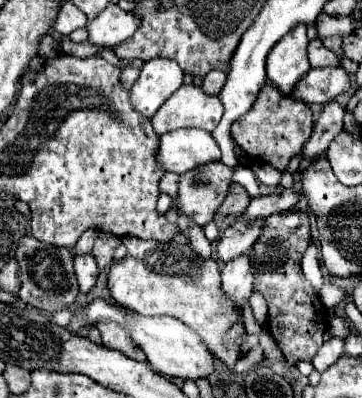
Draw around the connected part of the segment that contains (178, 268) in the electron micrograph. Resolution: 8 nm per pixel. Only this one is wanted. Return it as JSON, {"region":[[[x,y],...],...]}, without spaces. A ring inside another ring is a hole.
{"region":[[[126,237],[124,241],[128,253],[122,261],[112,263],[108,275],[112,297],[120,305],[138,311],[140,315],[170,315],[180,319],[198,335],[202,335],[218,359],[232,369],[234,363],[246,355],[242,349],[246,337],[242,335],[234,343],[226,341],[226,331],[242,319],[242,311],[236,303],[230,303],[230,299],[222,295],[218,261],[212,257],[204,259],[188,245],[174,241],[158,243],[134,237]],[[144,261],[148,261],[148,265]]]}

